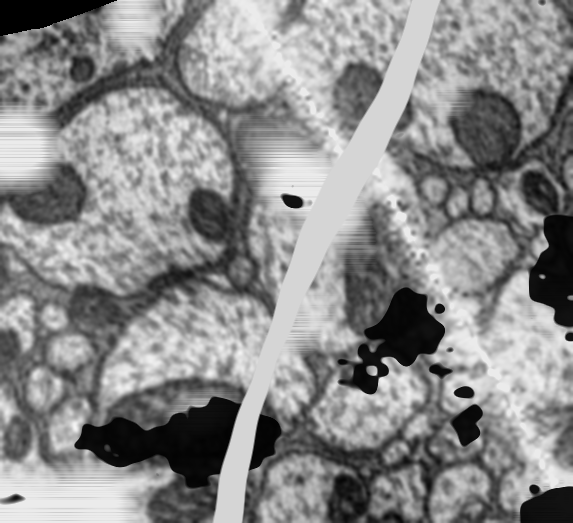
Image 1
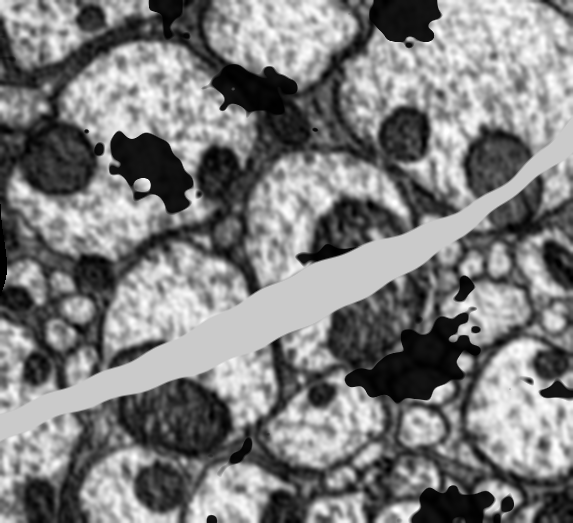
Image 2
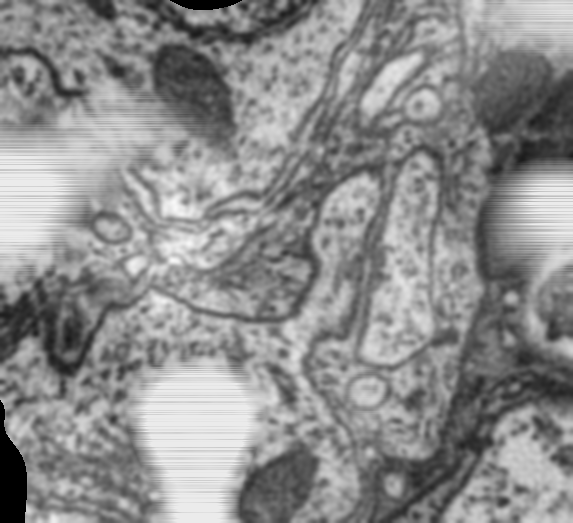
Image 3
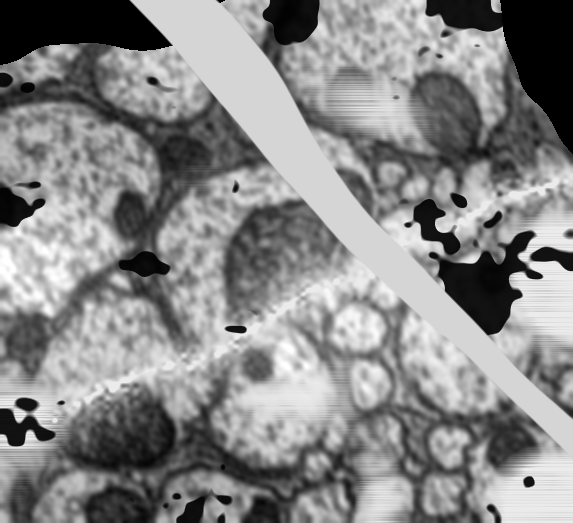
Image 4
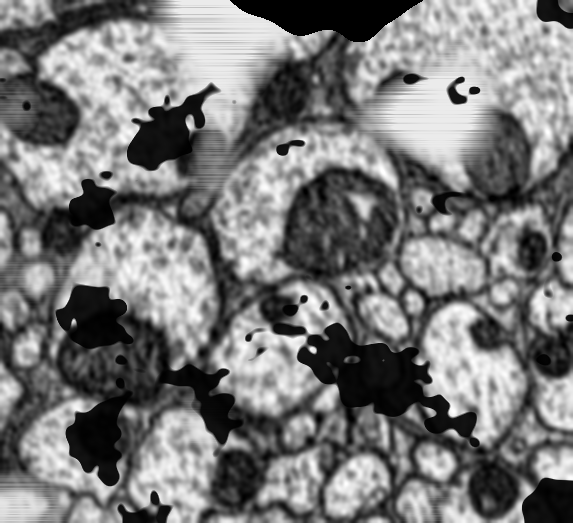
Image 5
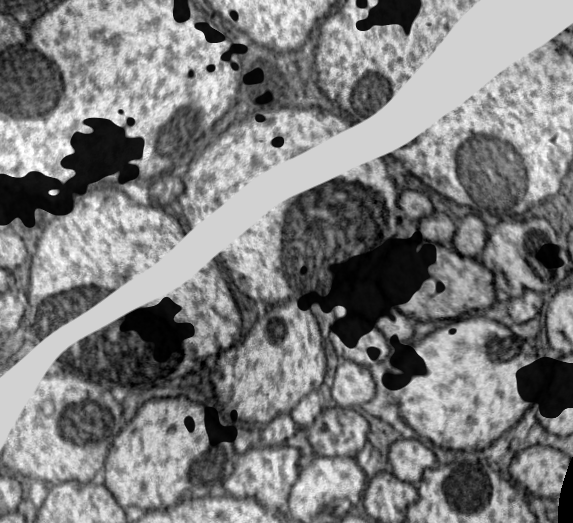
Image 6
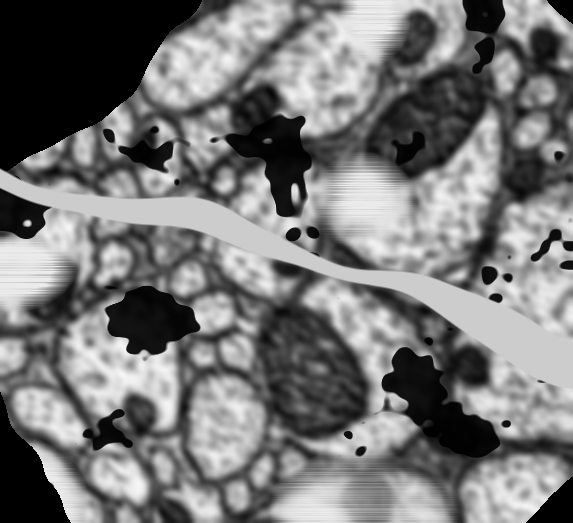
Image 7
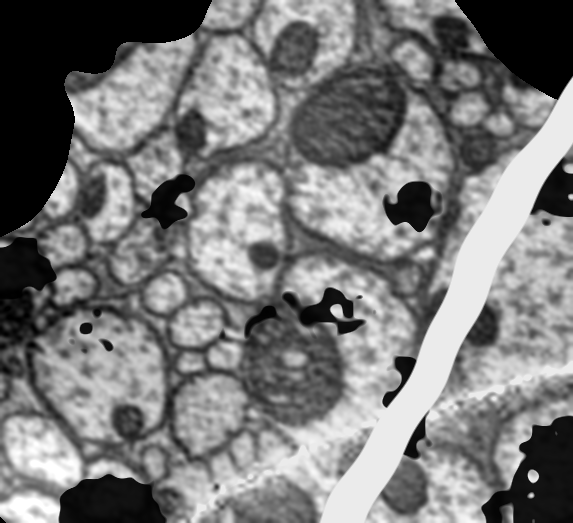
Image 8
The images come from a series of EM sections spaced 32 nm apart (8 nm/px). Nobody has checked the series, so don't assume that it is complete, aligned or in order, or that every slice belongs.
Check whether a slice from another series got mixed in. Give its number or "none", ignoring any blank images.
3

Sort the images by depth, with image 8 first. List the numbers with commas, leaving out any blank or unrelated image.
8, 7, 4, 6, 1, 2, 5

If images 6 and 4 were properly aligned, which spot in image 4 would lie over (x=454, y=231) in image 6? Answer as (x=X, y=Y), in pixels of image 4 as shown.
(x=431, y=185)

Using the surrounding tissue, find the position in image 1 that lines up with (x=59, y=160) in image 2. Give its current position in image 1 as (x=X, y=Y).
(x=51, y=193)

